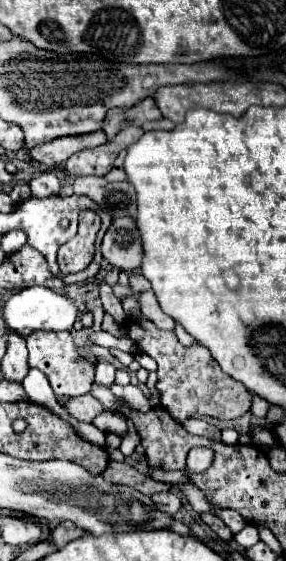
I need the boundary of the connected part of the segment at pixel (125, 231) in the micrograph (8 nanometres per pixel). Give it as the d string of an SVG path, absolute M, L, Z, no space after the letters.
M120 217L112 221L102 239L102 257L128 275L140 267L142 247L134 217Z

